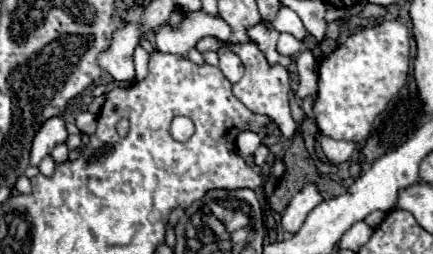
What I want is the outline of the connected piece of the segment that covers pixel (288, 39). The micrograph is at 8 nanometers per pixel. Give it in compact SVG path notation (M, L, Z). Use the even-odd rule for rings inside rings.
M280 34L276 48L278 48L280 54L284 54L284 56L296 56L296 54L300 52L300 48L302 48L302 42L296 40L292 34Z

